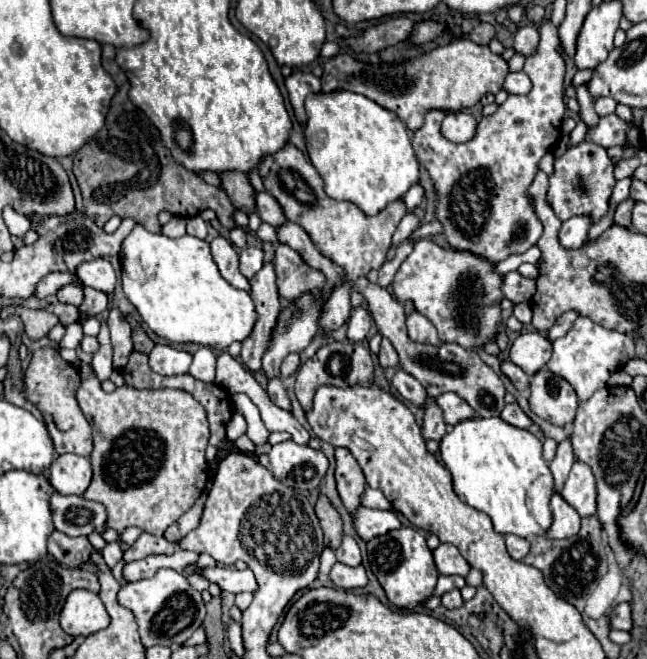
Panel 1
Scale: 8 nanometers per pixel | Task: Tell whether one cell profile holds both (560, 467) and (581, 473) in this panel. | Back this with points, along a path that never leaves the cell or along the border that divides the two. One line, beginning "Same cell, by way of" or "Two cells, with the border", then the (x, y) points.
Two cells, with the border (560, 492), (564, 488), (566, 479), (568, 479), (568, 475), (577, 460)

